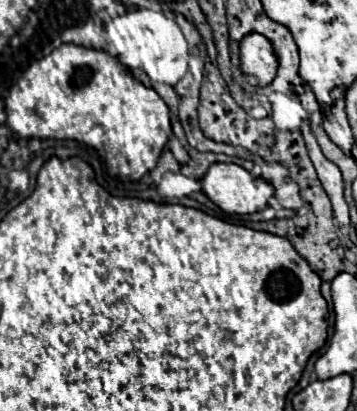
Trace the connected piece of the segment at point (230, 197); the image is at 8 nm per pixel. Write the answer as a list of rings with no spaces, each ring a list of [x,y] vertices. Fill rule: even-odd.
[[[214,163],[206,175],[202,177],[202,191],[226,213],[256,213],[268,207],[268,199],[274,195],[274,187],[262,179],[262,177],[252,177],[244,167],[234,165],[234,163]]]

